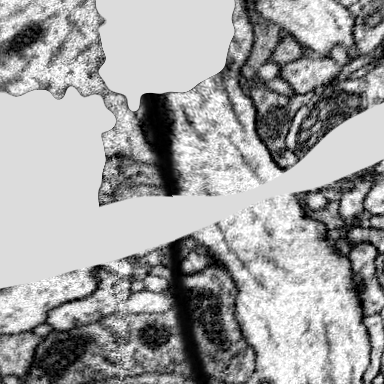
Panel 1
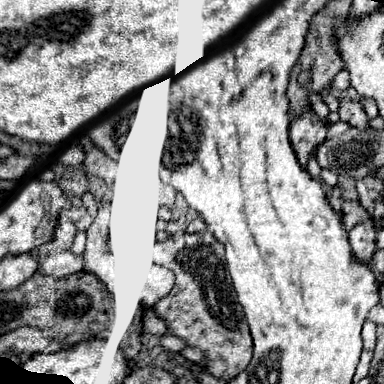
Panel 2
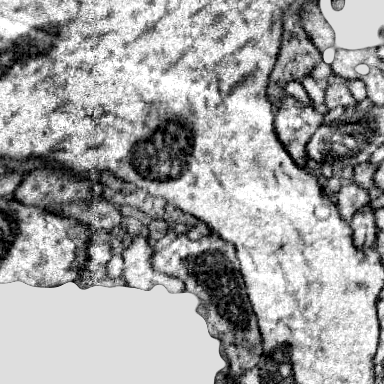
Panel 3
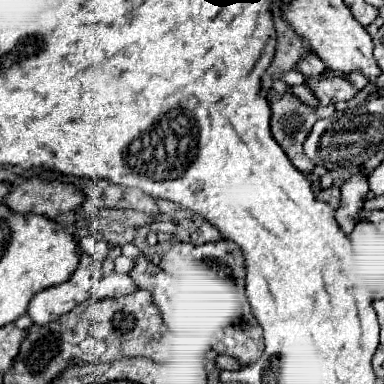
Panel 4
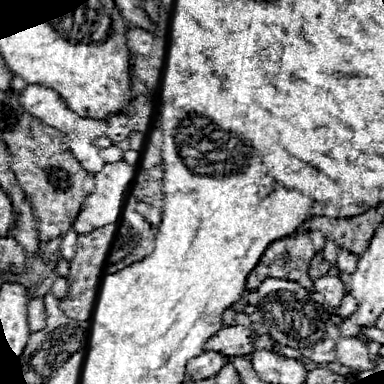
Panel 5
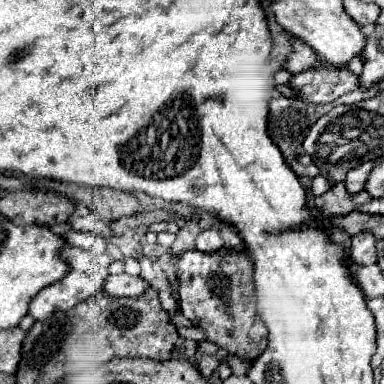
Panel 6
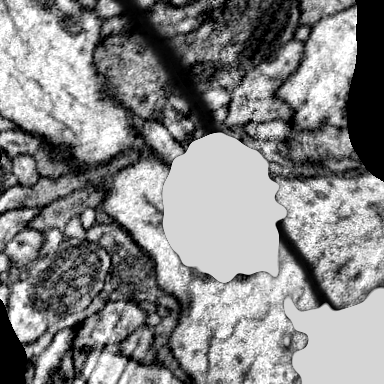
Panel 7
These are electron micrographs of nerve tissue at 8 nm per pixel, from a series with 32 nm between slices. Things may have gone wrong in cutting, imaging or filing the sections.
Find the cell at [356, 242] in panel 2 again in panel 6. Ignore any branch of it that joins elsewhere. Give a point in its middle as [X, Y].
[363, 245]

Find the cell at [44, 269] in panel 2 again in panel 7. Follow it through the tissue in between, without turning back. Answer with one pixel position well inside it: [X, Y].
[216, 97]

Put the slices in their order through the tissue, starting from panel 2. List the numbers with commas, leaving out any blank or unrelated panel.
2, 3, 5, 4, 1, 6, 7

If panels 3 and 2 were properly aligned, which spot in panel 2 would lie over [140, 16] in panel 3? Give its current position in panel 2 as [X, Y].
[171, 24]

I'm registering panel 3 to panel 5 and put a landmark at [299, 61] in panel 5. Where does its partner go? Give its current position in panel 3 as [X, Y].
[115, 36]

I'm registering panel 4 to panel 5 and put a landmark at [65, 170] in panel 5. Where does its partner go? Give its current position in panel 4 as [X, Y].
[116, 314]

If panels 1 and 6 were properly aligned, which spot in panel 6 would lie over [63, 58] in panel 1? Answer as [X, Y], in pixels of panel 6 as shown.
[57, 76]

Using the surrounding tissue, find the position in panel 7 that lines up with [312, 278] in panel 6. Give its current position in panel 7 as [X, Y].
[71, 129]

